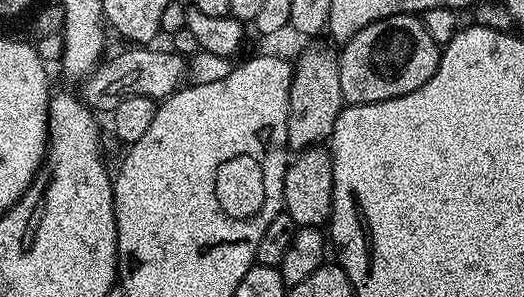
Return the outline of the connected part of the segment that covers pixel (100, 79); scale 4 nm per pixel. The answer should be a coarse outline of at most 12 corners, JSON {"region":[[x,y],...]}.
{"region":[[135,44],[82,79],[92,111],[184,85],[184,55]]}

